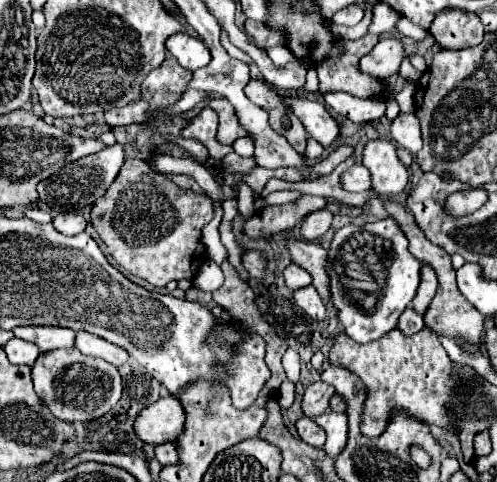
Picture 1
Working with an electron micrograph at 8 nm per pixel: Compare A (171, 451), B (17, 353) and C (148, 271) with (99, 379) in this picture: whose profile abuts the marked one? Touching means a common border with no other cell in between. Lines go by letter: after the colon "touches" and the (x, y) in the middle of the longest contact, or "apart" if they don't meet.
A: apart
B: touches (36, 358)
C: apart

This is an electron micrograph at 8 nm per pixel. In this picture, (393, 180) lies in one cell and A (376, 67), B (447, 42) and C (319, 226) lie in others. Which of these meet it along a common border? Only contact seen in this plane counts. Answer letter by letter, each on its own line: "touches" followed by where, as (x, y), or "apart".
A: apart
B: apart
C: apart

